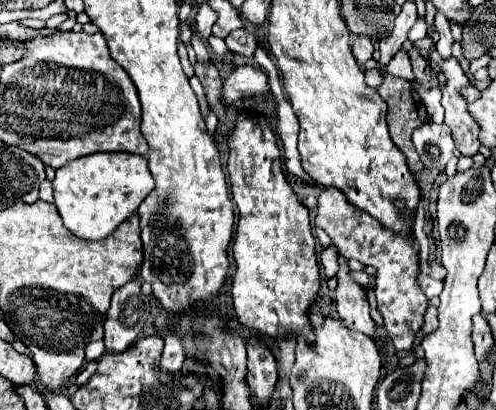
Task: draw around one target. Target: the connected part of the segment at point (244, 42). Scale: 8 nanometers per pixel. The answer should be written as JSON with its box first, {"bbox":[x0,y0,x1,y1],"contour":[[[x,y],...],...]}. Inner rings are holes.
{"bbox":[225,28,257,56],"contour":[[[243,28],[239,30],[233,30],[227,38],[225,38],[225,44],[229,50],[233,50],[235,54],[241,54],[241,56],[253,56],[255,52],[255,46],[257,46],[257,40],[253,34],[245,32]]]}

